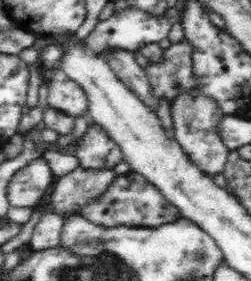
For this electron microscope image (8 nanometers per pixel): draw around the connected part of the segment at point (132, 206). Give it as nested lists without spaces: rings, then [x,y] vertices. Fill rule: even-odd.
[[[134,168],[128,173],[112,177],[112,181],[109,181],[104,189],[76,200],[75,204],[69,209],[69,213],[81,215],[90,223],[99,225],[104,229],[120,227],[120,225],[156,229],[162,227],[162,225],[176,223],[178,219],[183,218],[180,208],[172,204],[158,189],[158,186]]]

